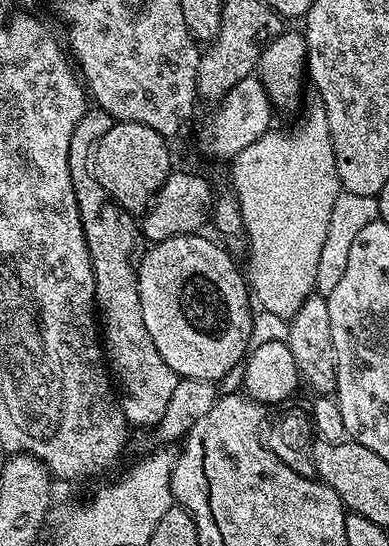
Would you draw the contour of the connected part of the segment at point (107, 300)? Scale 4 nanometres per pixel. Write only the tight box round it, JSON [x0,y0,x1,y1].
[69,106,181,430]

